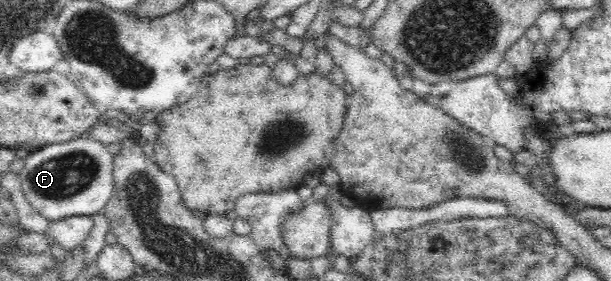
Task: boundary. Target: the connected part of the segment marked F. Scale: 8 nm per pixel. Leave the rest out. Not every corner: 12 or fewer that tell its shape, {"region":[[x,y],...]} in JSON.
{"region":[[91,137],[30,151],[17,178],[48,221],[92,216],[113,156]]}

